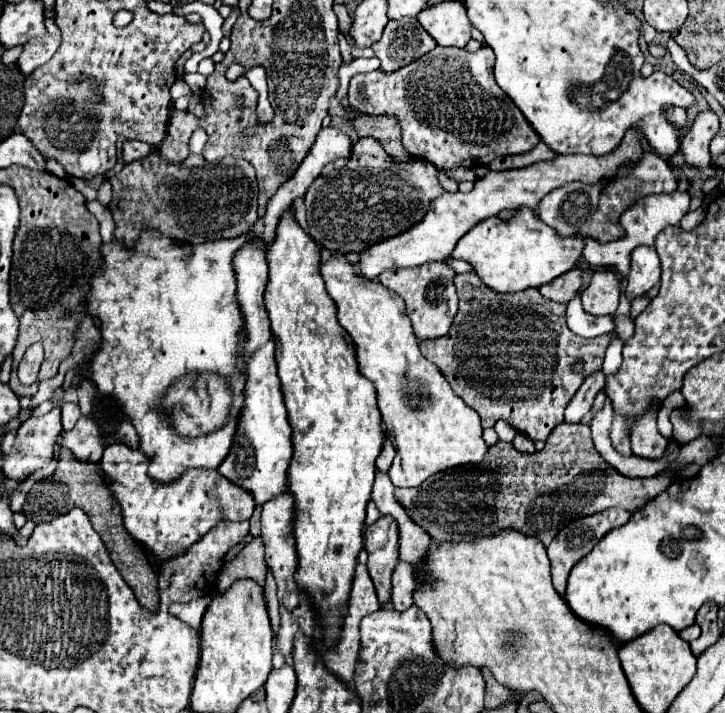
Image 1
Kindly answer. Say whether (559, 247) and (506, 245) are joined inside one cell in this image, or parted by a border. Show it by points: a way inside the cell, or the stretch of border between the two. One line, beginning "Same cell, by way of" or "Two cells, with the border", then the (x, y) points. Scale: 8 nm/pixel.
Same cell, by way of (531, 257)

